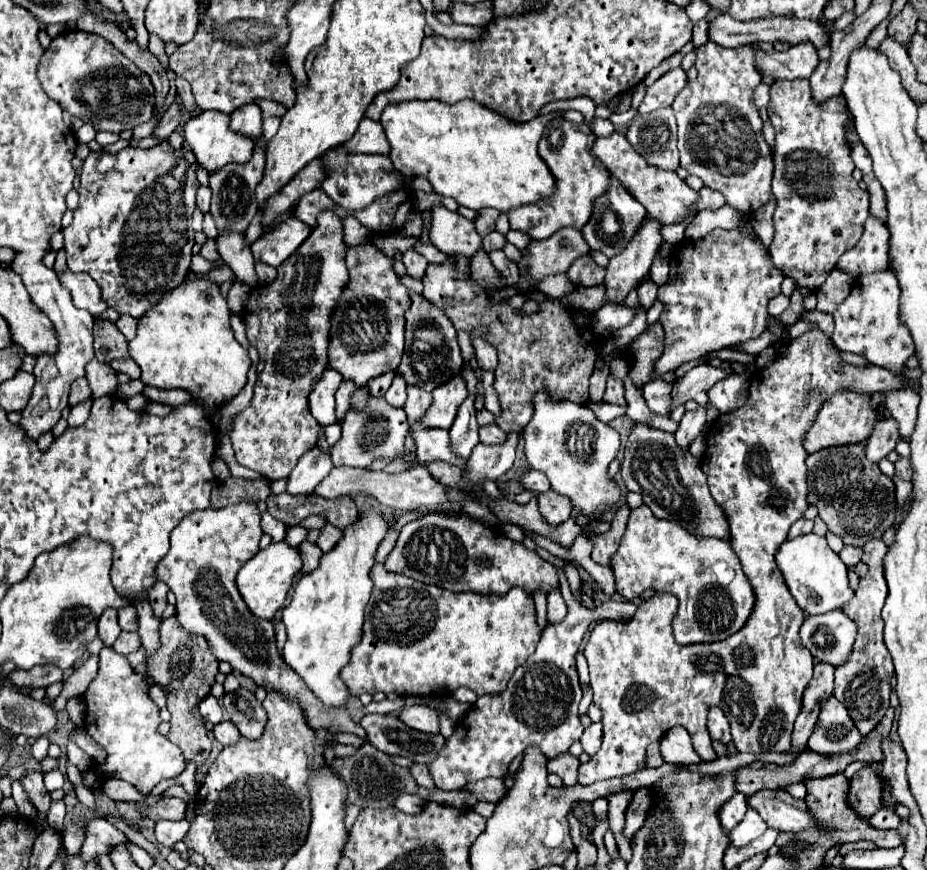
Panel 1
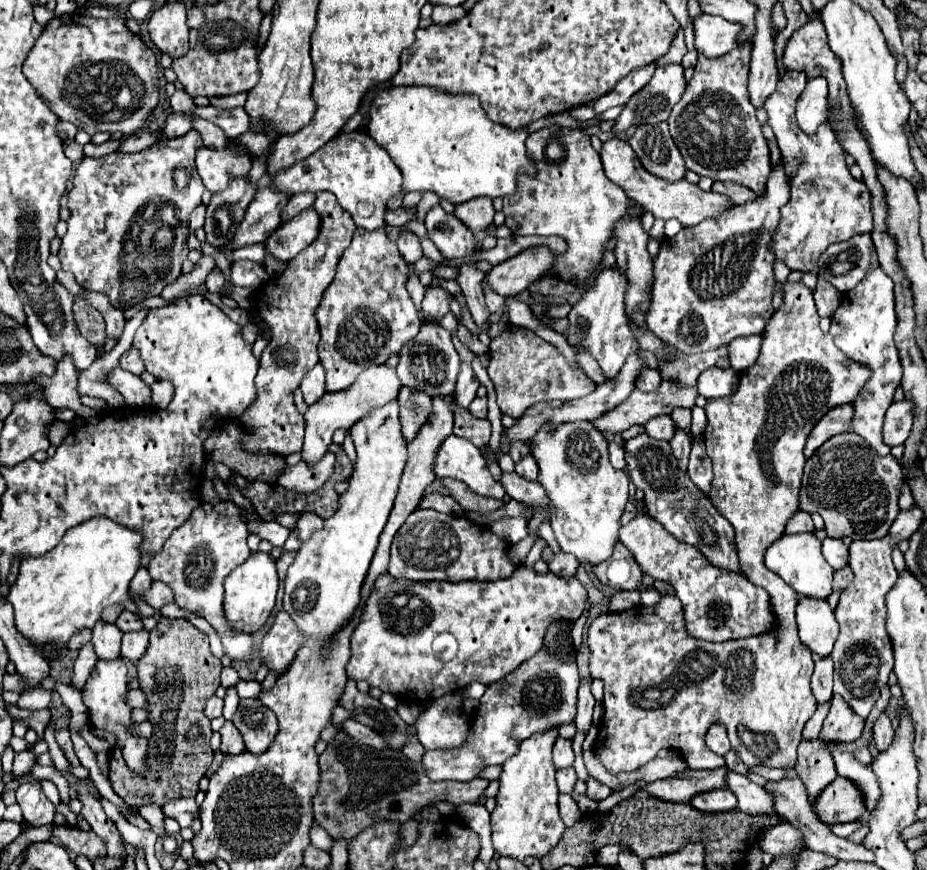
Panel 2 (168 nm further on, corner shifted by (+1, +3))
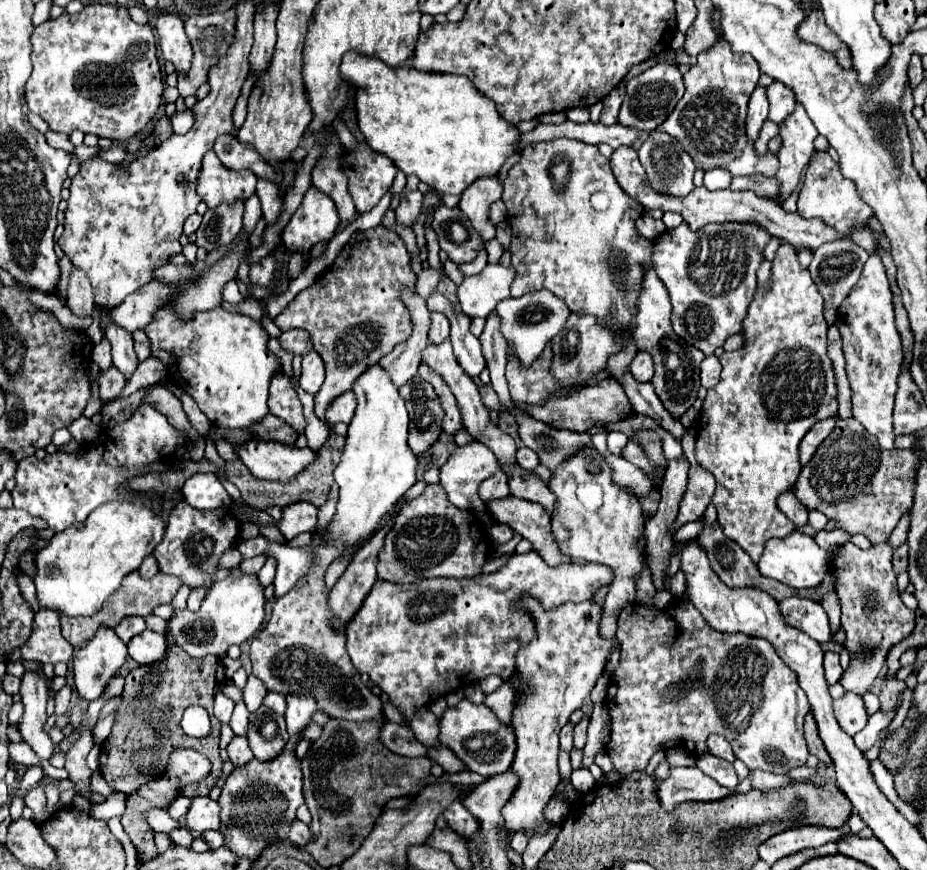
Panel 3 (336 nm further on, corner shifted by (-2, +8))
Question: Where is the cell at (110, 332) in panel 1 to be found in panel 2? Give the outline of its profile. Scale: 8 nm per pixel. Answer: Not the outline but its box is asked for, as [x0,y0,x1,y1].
[73,295,107,349]

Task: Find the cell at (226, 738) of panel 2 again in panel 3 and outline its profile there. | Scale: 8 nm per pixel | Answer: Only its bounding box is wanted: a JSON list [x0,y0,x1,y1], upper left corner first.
[226,736,254,766]

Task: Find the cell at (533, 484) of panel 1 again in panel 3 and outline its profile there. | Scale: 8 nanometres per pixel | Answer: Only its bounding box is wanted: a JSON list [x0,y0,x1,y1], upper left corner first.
[518,446,538,470]

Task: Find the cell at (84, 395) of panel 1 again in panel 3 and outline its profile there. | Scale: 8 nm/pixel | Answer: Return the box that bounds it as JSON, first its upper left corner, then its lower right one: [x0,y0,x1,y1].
[100,366,126,402]

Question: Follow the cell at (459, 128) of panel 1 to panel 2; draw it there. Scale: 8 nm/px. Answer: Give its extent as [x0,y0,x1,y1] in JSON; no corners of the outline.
[367,87,537,205]

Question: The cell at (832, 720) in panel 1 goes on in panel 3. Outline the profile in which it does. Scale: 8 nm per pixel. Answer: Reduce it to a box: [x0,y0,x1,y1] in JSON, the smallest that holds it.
[834,692,866,736]

